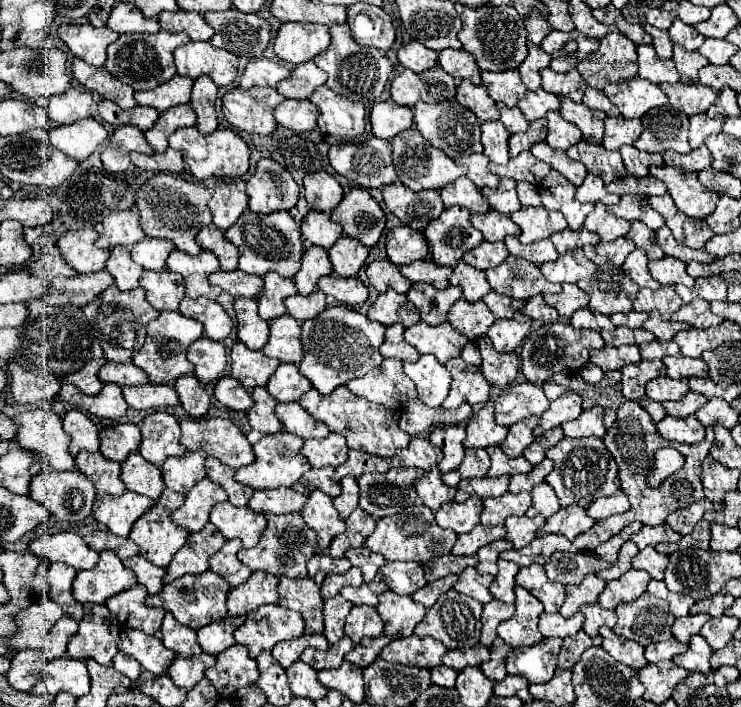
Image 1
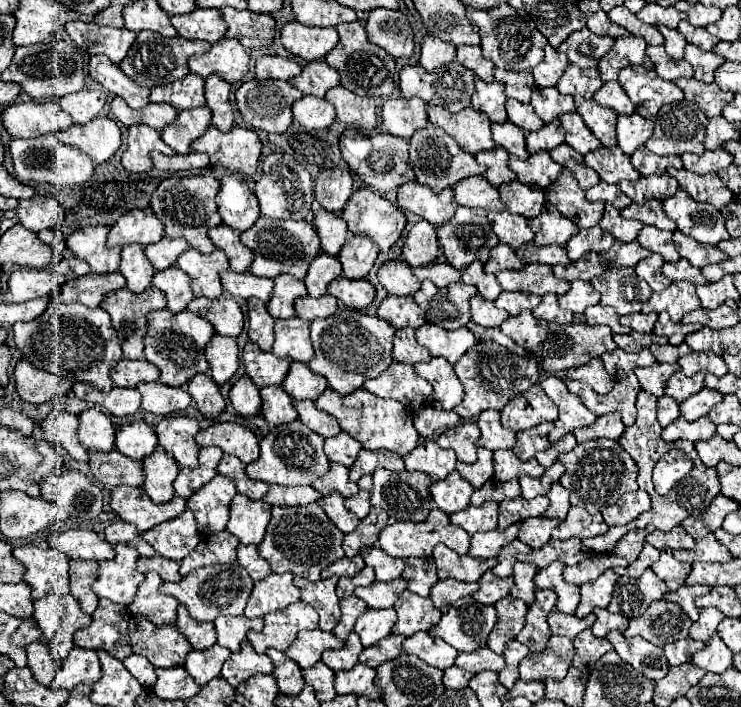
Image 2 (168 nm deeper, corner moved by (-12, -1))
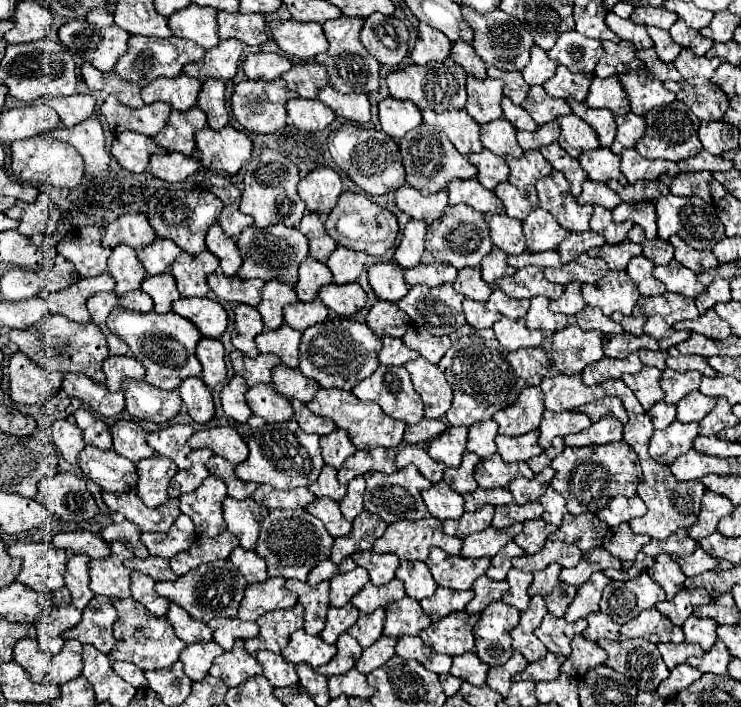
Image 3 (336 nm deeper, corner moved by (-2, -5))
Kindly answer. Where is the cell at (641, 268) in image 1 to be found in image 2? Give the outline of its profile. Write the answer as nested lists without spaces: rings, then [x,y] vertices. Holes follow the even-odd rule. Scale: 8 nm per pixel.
[[[650,255],[636,265],[638,277],[644,279],[652,291],[662,291],[672,283],[668,277],[664,277],[662,265],[664,265],[664,259],[660,255]]]

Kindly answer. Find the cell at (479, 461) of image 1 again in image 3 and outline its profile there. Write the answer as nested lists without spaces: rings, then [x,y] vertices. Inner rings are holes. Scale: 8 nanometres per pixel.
[[[466,451],[460,467],[456,467],[456,469],[446,467],[444,469],[444,481],[448,485],[452,485],[452,489],[458,491],[458,493],[462,493],[462,495],[464,493],[472,493],[478,487],[478,483],[474,481],[474,469],[476,469],[478,461],[480,459],[474,453]]]

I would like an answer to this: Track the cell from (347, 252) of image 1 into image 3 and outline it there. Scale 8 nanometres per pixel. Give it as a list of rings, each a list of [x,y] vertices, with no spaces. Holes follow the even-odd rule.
[[[338,245],[332,251],[332,255],[328,257],[326,265],[330,267],[330,271],[334,275],[334,283],[342,285],[342,283],[358,281],[366,259],[368,259],[366,253],[358,253],[358,251],[352,251],[352,249],[346,249],[346,247]]]

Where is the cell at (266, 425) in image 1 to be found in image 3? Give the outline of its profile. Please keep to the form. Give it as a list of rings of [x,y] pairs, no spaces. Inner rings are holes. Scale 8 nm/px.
[[[260,383],[248,389],[246,403],[254,415],[262,417],[266,423],[280,423],[292,419],[290,401],[274,391],[270,383]]]

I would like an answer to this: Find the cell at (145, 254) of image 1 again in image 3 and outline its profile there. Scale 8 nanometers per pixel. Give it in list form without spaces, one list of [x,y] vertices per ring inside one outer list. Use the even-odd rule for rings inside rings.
[[[156,239],[152,245],[138,249],[138,259],[146,267],[148,275],[166,273],[172,261],[182,253],[182,249],[170,239]]]

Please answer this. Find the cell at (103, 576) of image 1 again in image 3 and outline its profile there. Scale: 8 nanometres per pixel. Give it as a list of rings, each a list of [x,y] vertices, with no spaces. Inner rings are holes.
[[[110,543],[110,557],[100,561],[90,561],[90,589],[94,595],[104,595],[108,599],[126,599],[130,597],[130,569],[124,567],[124,561],[134,557],[124,543]]]

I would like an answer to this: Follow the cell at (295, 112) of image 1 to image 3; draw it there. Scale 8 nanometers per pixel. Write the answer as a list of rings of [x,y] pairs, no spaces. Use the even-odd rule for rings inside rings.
[[[290,99],[286,111],[292,117],[294,125],[304,131],[322,131],[334,121],[334,111],[318,99]]]

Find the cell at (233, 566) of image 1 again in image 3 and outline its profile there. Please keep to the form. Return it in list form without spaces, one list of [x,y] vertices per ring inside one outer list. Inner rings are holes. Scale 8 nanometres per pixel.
[[[236,547],[230,555],[230,561],[234,565],[238,565],[240,573],[246,577],[248,583],[258,583],[258,581],[266,581],[266,561],[260,559],[254,551],[246,551],[242,547]]]

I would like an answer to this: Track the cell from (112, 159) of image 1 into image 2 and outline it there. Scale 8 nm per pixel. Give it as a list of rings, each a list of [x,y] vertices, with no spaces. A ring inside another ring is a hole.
[[[134,125],[128,129],[128,147],[122,153],[122,165],[132,173],[142,173],[152,167],[150,153],[160,151],[172,155],[174,151],[160,139],[160,133],[148,125]]]

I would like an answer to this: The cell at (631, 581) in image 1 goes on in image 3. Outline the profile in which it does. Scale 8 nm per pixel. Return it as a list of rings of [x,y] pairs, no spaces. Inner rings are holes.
[[[640,573],[630,581],[610,581],[604,587],[600,611],[622,625],[664,599],[662,589],[650,579],[650,575]]]

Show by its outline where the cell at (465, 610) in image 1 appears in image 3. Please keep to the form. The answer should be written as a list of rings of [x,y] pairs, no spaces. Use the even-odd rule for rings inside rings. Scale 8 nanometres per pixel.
[[[456,611],[432,623],[430,627],[422,629],[418,637],[434,651],[456,657],[474,651],[472,627],[476,625],[478,619],[480,615],[468,615],[466,611]]]

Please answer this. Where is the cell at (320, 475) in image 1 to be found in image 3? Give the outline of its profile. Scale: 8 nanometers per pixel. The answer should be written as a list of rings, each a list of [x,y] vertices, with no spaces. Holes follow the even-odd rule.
[[[324,465],[320,471],[320,477],[316,481],[318,489],[316,489],[316,497],[330,497],[334,501],[340,501],[346,495],[346,487],[338,483],[336,479],[336,469]]]

